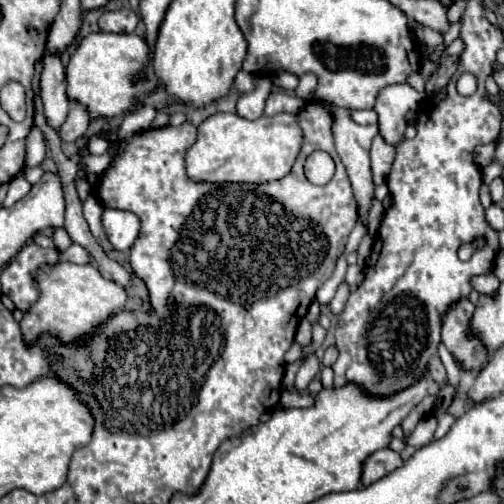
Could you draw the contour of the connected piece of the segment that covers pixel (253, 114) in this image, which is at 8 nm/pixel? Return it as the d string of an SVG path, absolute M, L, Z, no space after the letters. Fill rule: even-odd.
M258 78L256 88L252 92L240 96L240 100L236 104L236 114L242 118L248 118L248 120L260 118L264 112L264 104L270 94L270 88L272 88L270 78Z

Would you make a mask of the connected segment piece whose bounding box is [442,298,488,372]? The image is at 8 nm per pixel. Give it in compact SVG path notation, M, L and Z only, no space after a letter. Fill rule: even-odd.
M468 298L456 300L448 308L448 312L444 312L442 342L452 352L452 356L464 364L466 370L478 372L488 354L484 346L478 342L478 338L470 336L468 332L472 314L474 314L474 304Z

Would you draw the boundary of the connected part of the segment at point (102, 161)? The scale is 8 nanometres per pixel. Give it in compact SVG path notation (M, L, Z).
M104 154L104 156L90 156L88 158L88 168L86 168L86 174L96 174L96 172L102 172L108 168L112 156L110 154Z

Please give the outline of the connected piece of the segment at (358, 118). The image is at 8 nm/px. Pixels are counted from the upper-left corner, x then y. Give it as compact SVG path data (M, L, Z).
M350 110L350 116L358 124L374 124L374 122L378 122L376 110Z

